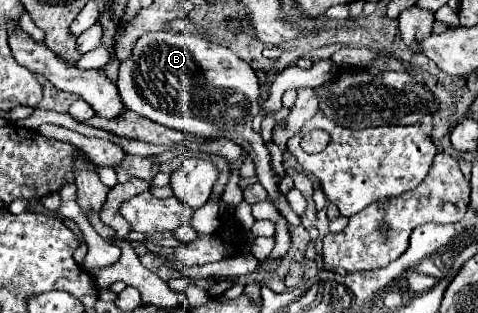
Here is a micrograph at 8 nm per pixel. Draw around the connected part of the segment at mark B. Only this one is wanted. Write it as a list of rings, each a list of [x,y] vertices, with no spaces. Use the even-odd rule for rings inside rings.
[[[155,31],[155,33],[145,33],[139,37],[139,41],[131,49],[131,57],[121,61],[119,67],[119,79],[117,79],[117,89],[123,105],[129,111],[135,111],[137,115],[143,115],[159,125],[179,129],[189,135],[199,135],[199,137],[227,137],[233,143],[241,145],[253,159],[255,169],[257,169],[257,179],[267,191],[267,199],[273,203],[279,197],[279,185],[275,179],[275,171],[271,167],[271,155],[269,149],[263,143],[261,133],[253,131],[251,121],[259,111],[257,97],[259,97],[259,79],[255,71],[239,59],[231,49],[211,43],[203,39],[201,35],[193,35],[189,31],[175,33],[175,31]],[[195,93],[201,93],[201,99],[193,99]]]

